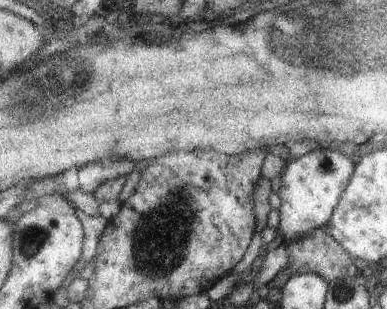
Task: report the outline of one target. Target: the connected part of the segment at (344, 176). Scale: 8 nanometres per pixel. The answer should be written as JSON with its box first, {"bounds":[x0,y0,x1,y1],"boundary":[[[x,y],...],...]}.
{"bounds":[277,149,353,241],"boundary":[[[315,149],[309,151],[297,159],[287,159],[287,165],[283,167],[279,179],[281,187],[277,191],[281,205],[277,209],[279,213],[279,227],[277,231],[283,233],[285,241],[293,241],[297,237],[309,235],[311,231],[321,229],[335,211],[335,205],[341,197],[341,191],[345,189],[351,173],[353,163],[349,157],[345,157],[339,151],[327,151],[327,149]]]}

